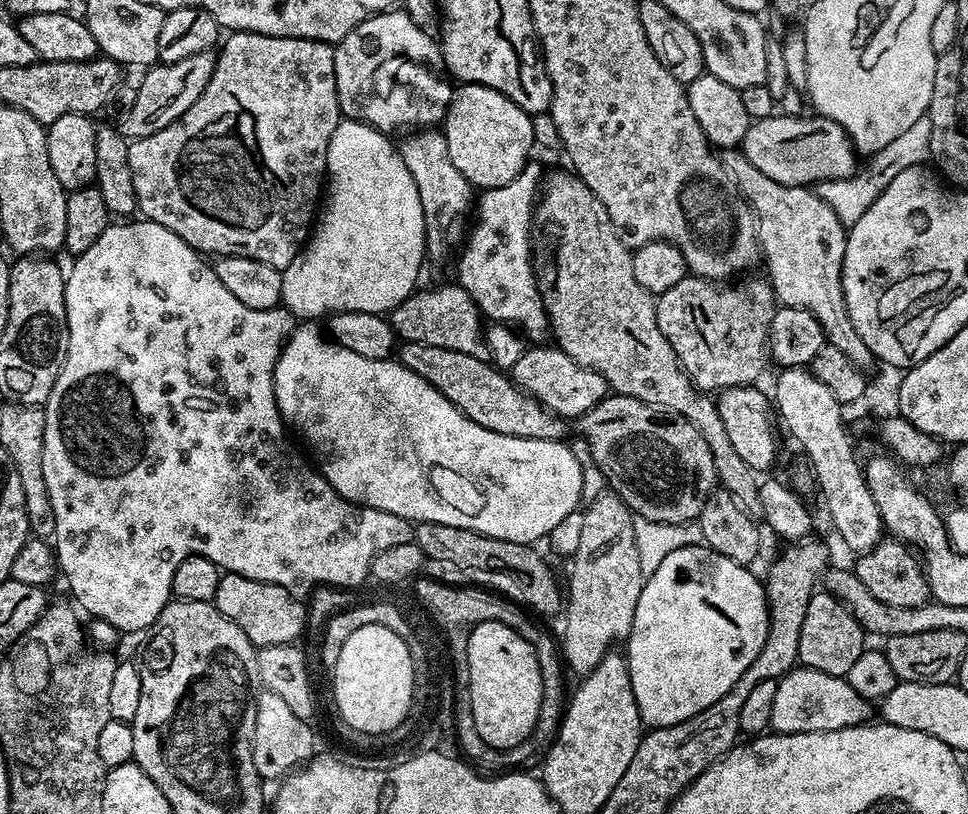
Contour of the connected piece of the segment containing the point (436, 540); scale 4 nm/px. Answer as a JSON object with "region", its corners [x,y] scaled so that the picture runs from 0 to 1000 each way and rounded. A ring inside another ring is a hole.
{"region":[[[452,641],[430,644],[428,666],[443,689],[464,693],[480,708],[480,714],[499,720],[519,733],[524,733],[538,748],[558,757],[570,757],[581,747],[581,722],[574,719],[570,698],[548,668],[532,668],[514,661],[481,651],[477,646],[457,646]]]}

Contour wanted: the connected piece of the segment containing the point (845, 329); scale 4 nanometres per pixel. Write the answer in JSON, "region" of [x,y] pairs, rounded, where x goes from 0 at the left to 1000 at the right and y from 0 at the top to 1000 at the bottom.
{"region":[[[749,182],[743,188],[744,198],[760,232],[781,263],[781,289],[785,292],[785,307],[788,323],[793,323],[792,343],[798,350],[798,360],[809,377],[837,381],[841,391],[845,391],[845,400],[849,400],[851,416],[861,423],[882,450],[897,455],[900,447],[906,446],[905,436],[886,415],[882,405],[882,396],[878,396],[878,381],[874,381],[874,361],[870,356],[870,322],[874,312],[876,286],[874,276],[845,243],[845,238],[835,229],[812,229],[808,224],[800,224],[800,219],[791,219],[783,204],[772,197],[768,186],[759,182]]]}

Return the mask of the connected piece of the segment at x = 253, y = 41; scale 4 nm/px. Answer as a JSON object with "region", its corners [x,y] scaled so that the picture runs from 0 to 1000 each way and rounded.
{"region":[[[240,39],[237,45],[236,50],[232,48],[226,55],[221,91],[213,111],[209,111],[205,125],[200,125],[200,130],[192,135],[192,140],[176,150],[176,155],[163,160],[163,165],[155,165],[151,170],[143,170],[133,176],[134,219],[138,219],[140,254],[148,269],[163,273],[163,278],[171,278],[171,283],[180,283],[180,287],[184,287],[188,297],[192,297],[205,311],[214,312],[219,317],[229,314],[262,317],[267,322],[275,322],[275,327],[291,332],[300,327],[300,322],[304,322],[304,317],[310,313],[320,294],[320,281],[323,279],[324,267],[333,246],[333,232],[337,226],[339,210],[337,189],[341,170],[345,170],[345,160],[353,146],[345,91],[347,60],[344,55],[334,54],[331,49],[276,44],[265,39]]]}

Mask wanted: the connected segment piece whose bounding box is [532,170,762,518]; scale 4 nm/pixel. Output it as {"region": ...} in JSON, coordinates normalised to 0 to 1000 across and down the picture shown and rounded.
{"region":[[[586,210],[570,211],[567,216],[565,213],[561,217],[554,258],[550,263],[550,329],[554,333],[554,350],[572,418],[574,413],[573,421],[585,435],[589,435],[597,450],[605,450],[622,459],[635,485],[659,489],[709,514],[709,518],[713,518],[713,523],[717,523],[725,538],[729,538],[729,548],[733,548],[733,558],[738,558],[738,577],[743,598],[751,602],[754,612],[762,617],[772,634],[787,635],[782,580],[771,572],[769,564],[758,553],[750,523],[746,514],[742,514],[739,490],[724,482],[715,466],[707,461],[707,451],[702,448],[692,420],[688,420],[688,410],[684,410],[680,400],[676,364],[655,342],[654,311],[645,301],[643,292],[638,292],[634,273],[630,273],[630,263],[626,263],[626,253],[618,248],[610,229],[605,229],[605,224],[601,224],[594,210]]]}

